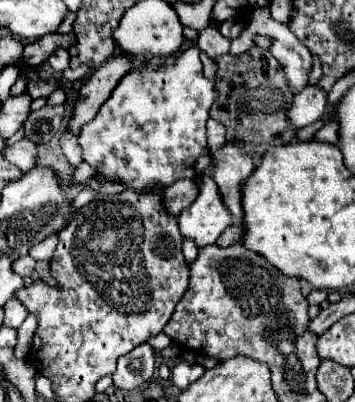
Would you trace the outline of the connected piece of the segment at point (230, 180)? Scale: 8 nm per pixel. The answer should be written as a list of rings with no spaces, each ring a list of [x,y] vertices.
[[[226,144],[222,150],[212,154],[214,172],[212,178],[218,184],[224,204],[230,208],[234,216],[234,224],[244,224],[244,210],[242,210],[242,184],[248,180],[254,172],[252,158],[242,152],[240,148],[234,148],[232,144]]]

